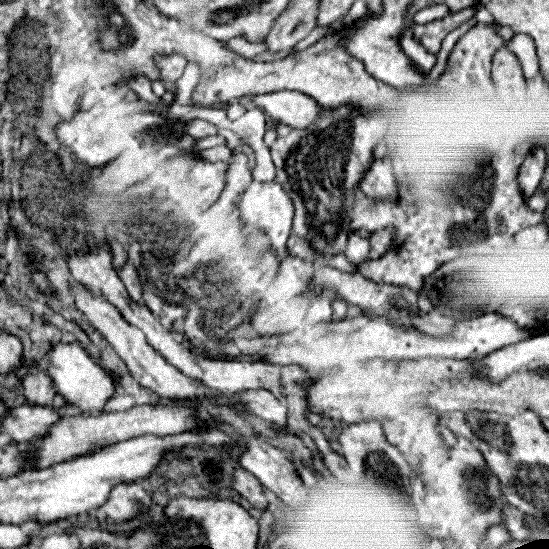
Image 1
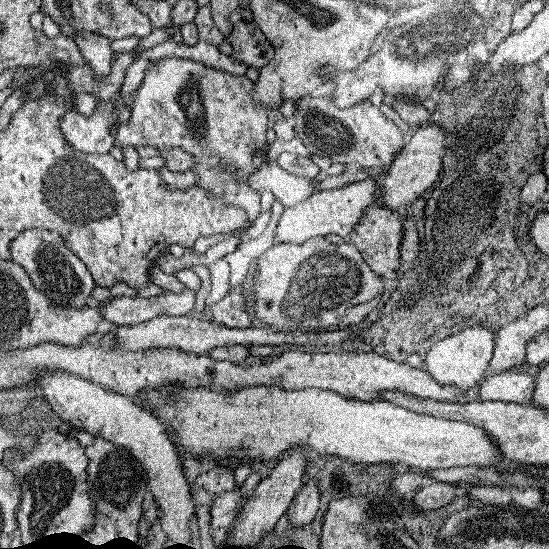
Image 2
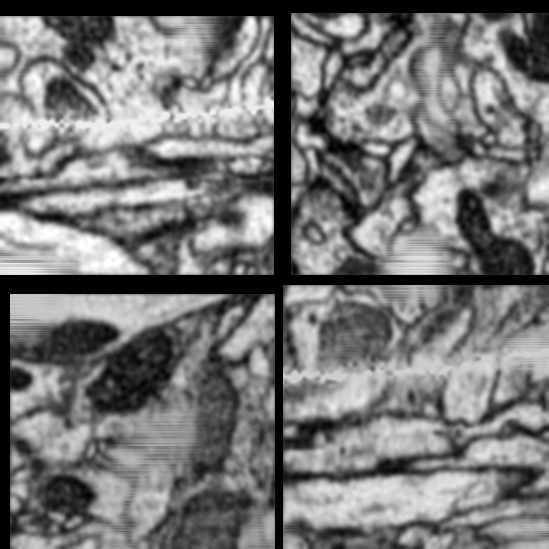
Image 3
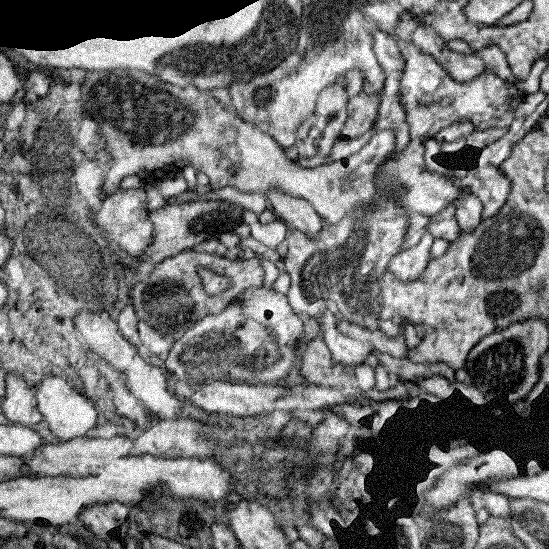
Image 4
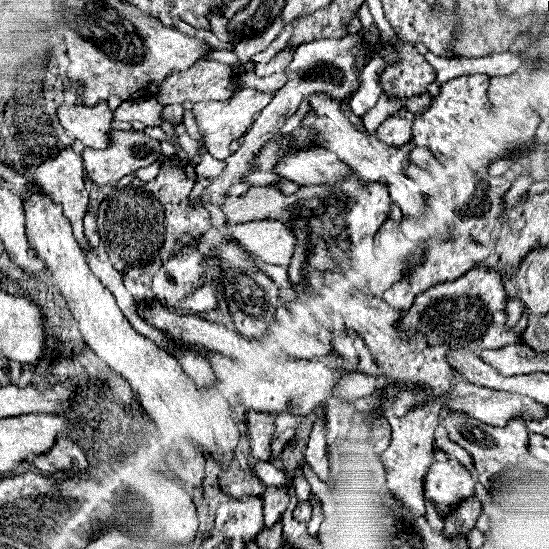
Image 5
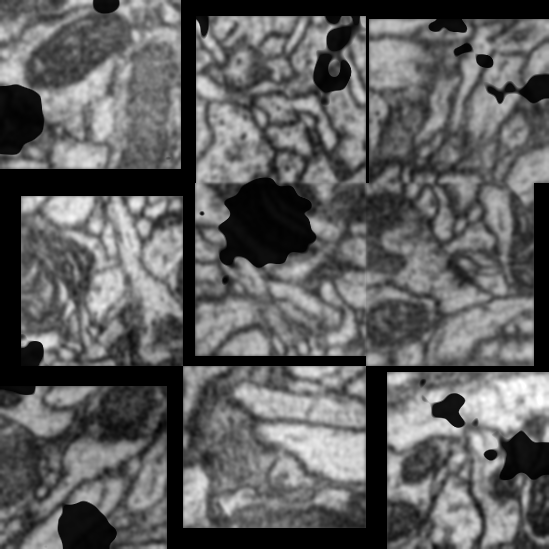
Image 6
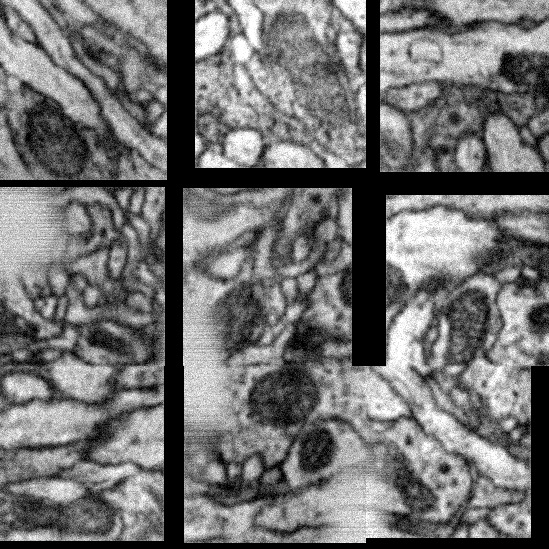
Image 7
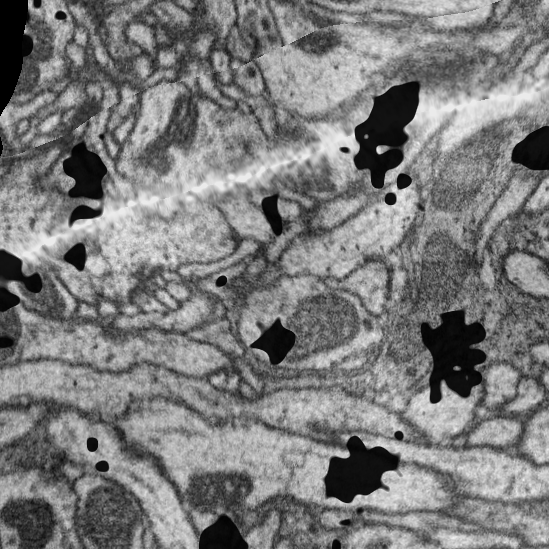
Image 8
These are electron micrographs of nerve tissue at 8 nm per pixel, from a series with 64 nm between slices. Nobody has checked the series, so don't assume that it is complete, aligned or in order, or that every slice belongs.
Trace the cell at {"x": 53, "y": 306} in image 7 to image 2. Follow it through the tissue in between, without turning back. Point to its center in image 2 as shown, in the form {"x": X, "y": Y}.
{"x": 134, "y": 75}

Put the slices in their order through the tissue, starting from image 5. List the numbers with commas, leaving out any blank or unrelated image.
5, 6, 1, 4, 3, 2, 8, 7

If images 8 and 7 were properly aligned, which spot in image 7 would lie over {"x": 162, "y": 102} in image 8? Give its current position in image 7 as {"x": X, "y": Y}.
{"x": 4, "y": 275}

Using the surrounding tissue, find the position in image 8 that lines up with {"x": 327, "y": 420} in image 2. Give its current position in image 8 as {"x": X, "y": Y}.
{"x": 306, "y": 462}

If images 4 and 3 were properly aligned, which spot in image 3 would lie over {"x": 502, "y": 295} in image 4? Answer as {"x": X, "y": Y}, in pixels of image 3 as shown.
{"x": 74, "y": 47}

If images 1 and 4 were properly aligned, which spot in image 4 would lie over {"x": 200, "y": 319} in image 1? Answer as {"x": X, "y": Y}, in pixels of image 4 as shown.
{"x": 187, "y": 356}

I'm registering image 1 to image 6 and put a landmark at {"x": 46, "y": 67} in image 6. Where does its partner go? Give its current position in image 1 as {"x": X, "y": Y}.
{"x": 105, "y": 26}

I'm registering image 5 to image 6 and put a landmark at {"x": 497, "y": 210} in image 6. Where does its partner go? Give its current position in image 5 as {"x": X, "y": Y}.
{"x": 372, "y": 201}

